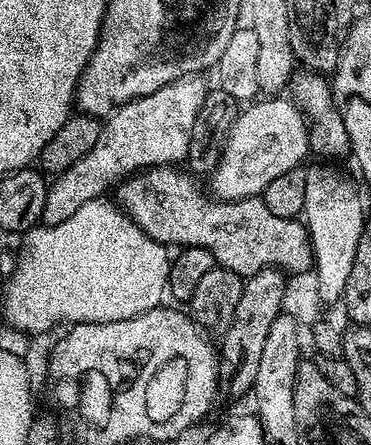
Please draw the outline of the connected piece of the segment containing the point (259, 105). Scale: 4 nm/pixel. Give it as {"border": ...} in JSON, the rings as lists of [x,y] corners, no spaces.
{"border":[[[262,98],[247,103],[239,111],[229,132],[225,133],[222,156],[208,176],[209,191],[217,199],[248,200],[261,197],[268,182],[280,178],[280,174],[288,174],[303,163],[305,156],[311,155],[310,129],[302,109],[293,99],[280,99]]]}

